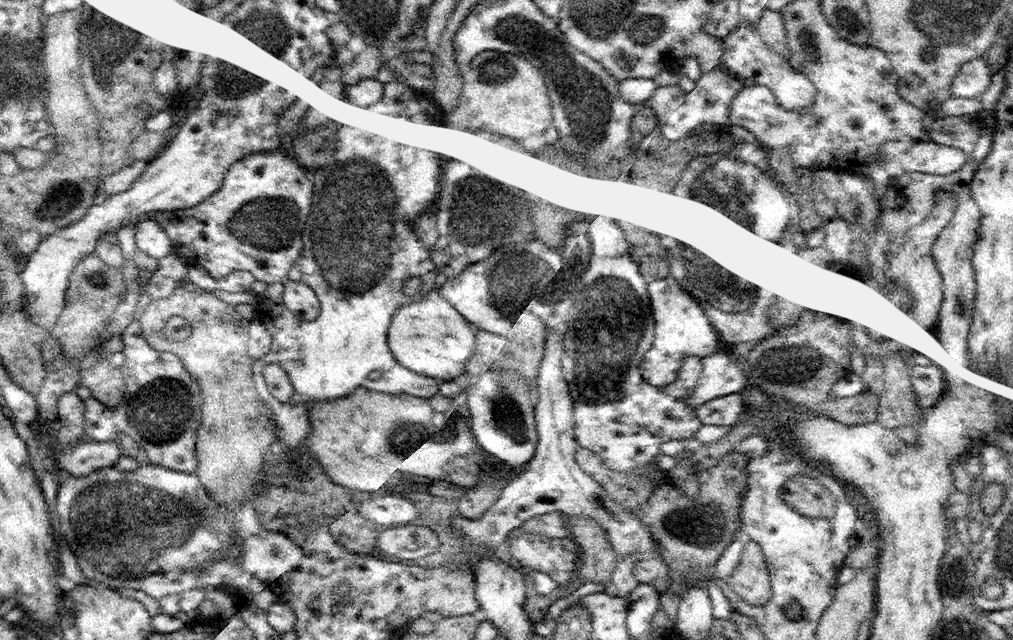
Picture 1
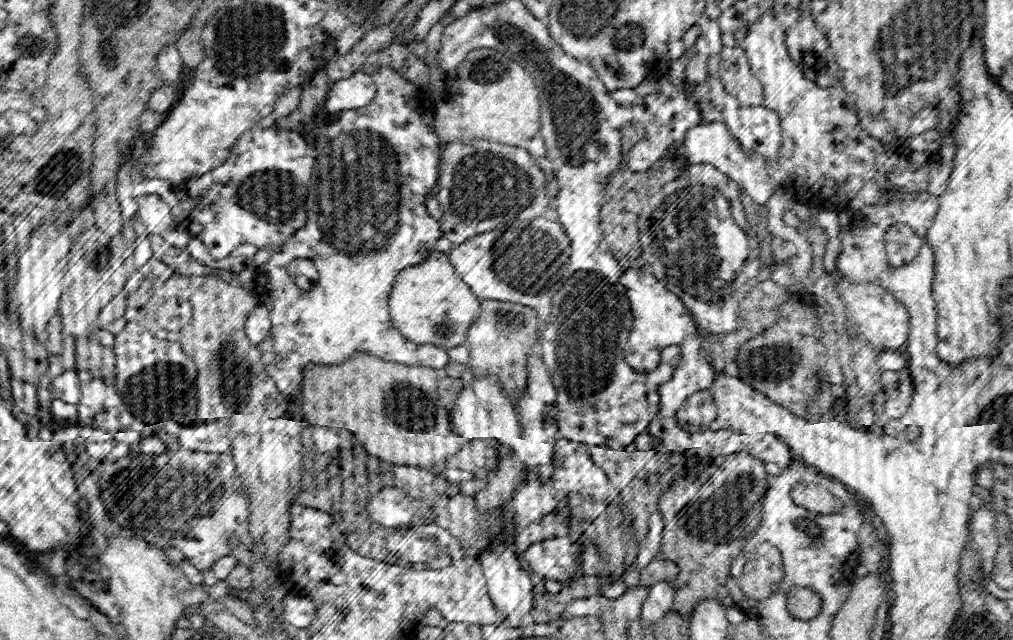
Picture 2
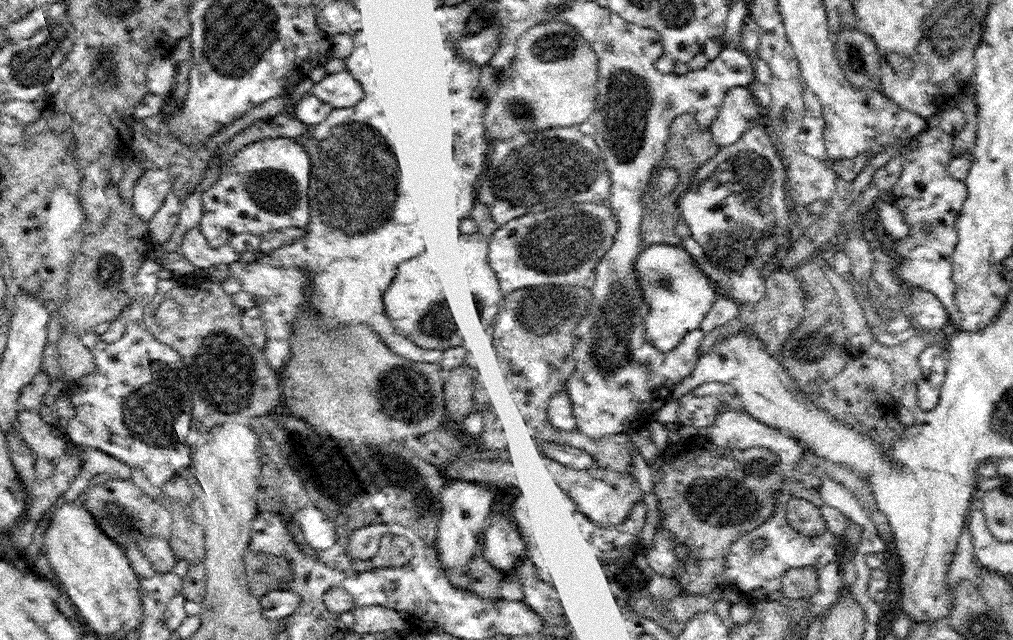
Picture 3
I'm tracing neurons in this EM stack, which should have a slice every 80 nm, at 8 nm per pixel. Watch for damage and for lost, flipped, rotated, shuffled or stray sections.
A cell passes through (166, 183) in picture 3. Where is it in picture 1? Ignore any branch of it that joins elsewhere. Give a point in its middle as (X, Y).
(152, 238)

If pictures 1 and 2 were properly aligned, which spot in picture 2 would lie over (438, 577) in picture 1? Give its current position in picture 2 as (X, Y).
(447, 581)

